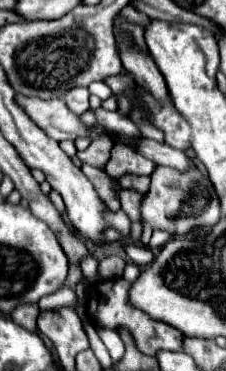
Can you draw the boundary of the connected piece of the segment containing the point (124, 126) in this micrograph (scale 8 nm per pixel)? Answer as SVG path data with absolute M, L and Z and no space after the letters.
M97 108L95 114L97 114L97 124L105 126L109 132L115 132L115 134L125 136L125 138L137 138L137 136L141 136L139 128L127 116L119 114L119 112L109 112L105 108Z

